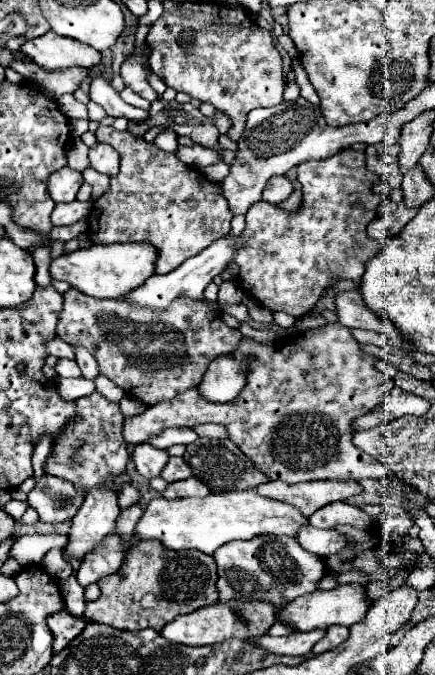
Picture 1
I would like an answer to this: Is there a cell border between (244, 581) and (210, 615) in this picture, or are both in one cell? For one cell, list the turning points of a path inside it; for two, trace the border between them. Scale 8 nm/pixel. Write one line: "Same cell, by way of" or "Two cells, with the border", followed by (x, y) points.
Two cells, with the border (218, 601), (226, 602), (232, 599), (243, 599), (246, 601), (264, 600), (271, 601), (276, 606), (276, 609)

